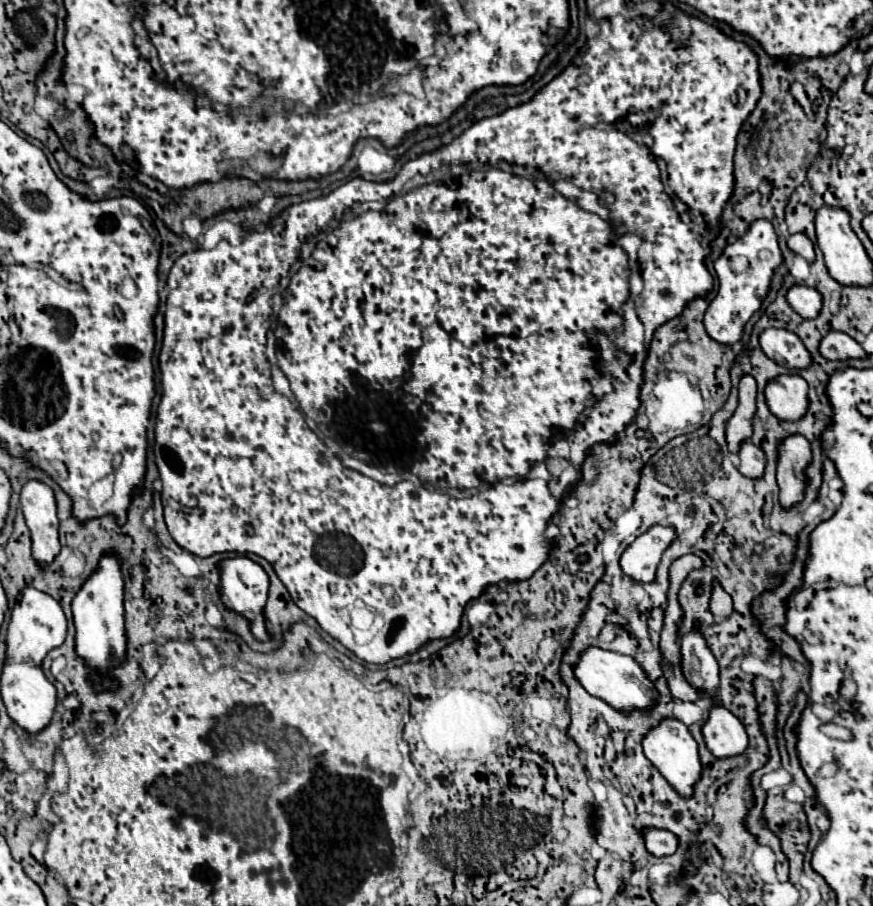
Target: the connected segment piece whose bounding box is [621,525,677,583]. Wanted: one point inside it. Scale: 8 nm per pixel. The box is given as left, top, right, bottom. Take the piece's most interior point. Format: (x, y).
(640, 561)

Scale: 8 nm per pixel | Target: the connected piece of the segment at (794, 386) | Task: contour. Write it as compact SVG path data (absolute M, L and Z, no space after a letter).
M781 375L765 387L771 413L783 421L799 421L809 409L809 385L801 375Z

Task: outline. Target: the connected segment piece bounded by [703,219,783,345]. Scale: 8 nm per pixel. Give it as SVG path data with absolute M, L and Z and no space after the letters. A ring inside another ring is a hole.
M765 219L755 221L749 227L749 233L745 237L741 237L737 243L729 245L725 249L725 253L715 261L715 271L719 277L719 293L711 301L711 305L705 313L705 319L703 319L705 331L711 339L715 339L717 343L723 343L723 345L733 345L743 337L745 323L753 317L755 311L761 309L761 303L771 287L771 277L781 263L783 263L783 255L781 255L779 243L777 243L775 229ZM737 257L745 259L745 267L741 267L741 271L735 271L735 267L733 267L733 261Z

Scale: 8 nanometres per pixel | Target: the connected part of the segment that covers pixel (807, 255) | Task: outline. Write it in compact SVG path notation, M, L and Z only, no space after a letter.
M795 233L787 239L787 245L793 253L801 255L803 259L807 259L809 263L815 261L815 249L813 249L813 243L809 241L809 237L805 233Z

